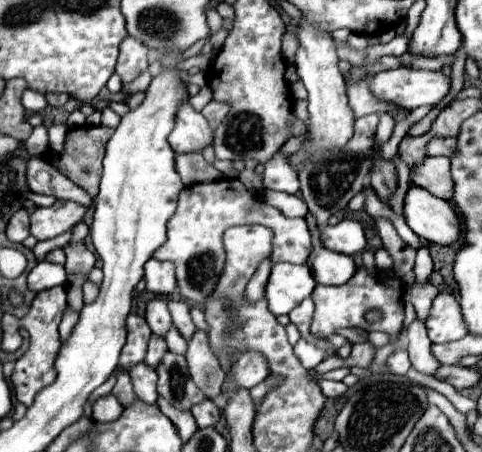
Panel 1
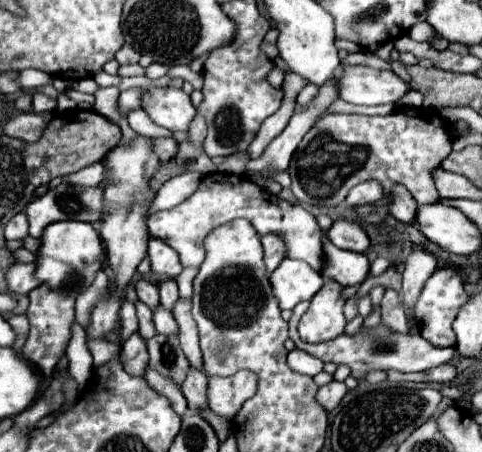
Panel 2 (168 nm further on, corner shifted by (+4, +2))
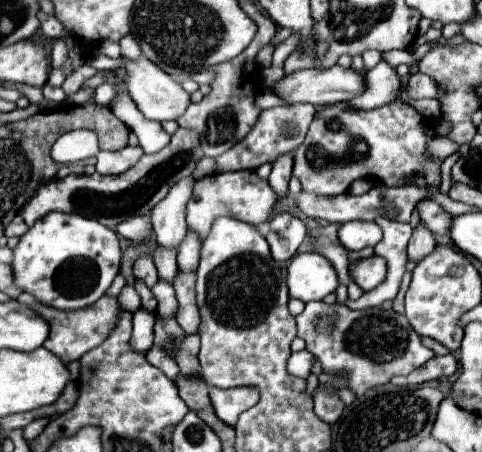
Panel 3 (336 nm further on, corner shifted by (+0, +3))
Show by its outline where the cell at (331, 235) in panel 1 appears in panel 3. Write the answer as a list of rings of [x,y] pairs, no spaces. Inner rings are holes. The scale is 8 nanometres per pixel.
[[[347,222],[341,224],[337,238],[347,250],[357,252],[367,246],[375,246],[381,240],[381,228],[375,222]]]

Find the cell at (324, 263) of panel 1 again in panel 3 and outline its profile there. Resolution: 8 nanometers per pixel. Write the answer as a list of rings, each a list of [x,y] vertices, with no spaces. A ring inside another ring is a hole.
[[[379,256],[361,258],[349,266],[351,280],[363,290],[373,290],[375,286],[379,286],[385,280],[385,274],[387,274],[387,264]]]

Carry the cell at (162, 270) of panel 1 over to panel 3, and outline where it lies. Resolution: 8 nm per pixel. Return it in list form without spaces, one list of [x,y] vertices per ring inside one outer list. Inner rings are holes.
[[[189,176],[187,180],[179,180],[175,188],[151,210],[151,222],[155,230],[157,244],[167,250],[177,250],[187,234],[185,224],[185,204],[191,196],[195,180]]]

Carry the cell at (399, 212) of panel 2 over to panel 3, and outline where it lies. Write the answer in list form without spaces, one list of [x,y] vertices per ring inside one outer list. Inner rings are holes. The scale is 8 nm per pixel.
[[[421,200],[415,206],[419,220],[431,230],[431,232],[449,232],[451,226],[451,214],[447,214],[443,208],[437,208],[435,202]]]

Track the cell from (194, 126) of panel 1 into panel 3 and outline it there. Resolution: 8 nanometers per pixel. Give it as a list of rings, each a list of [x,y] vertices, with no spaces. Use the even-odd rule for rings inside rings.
[[[141,56],[139,60],[127,60],[125,68],[129,74],[125,84],[129,86],[131,98],[149,120],[165,122],[165,120],[179,120],[179,116],[183,116],[183,112],[191,104],[191,96],[189,96],[189,92],[183,90],[183,86],[179,82],[175,82],[171,76],[167,76],[161,68],[155,68],[155,64],[151,64],[145,56]]]

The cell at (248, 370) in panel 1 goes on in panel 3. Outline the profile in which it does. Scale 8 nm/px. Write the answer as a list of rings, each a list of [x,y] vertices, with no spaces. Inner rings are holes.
[[[239,386],[239,388],[209,388],[211,404],[215,408],[215,414],[225,422],[225,424],[235,424],[239,414],[249,410],[259,402],[259,390],[251,386]]]

